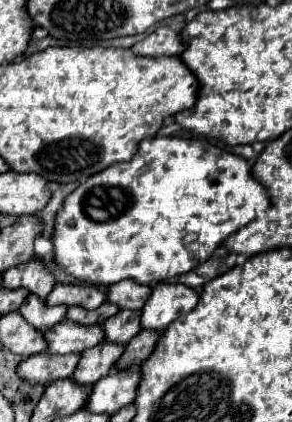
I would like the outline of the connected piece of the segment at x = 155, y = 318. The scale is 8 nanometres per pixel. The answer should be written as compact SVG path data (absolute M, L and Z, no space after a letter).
M156 284L150 302L146 302L142 308L142 328L162 332L178 316L192 312L198 300L200 292L184 284Z

